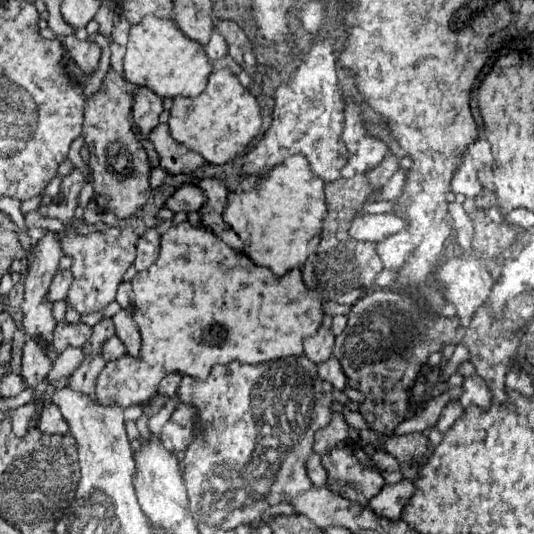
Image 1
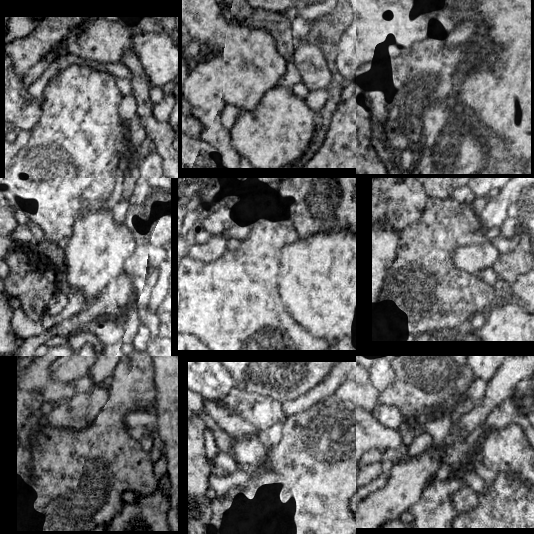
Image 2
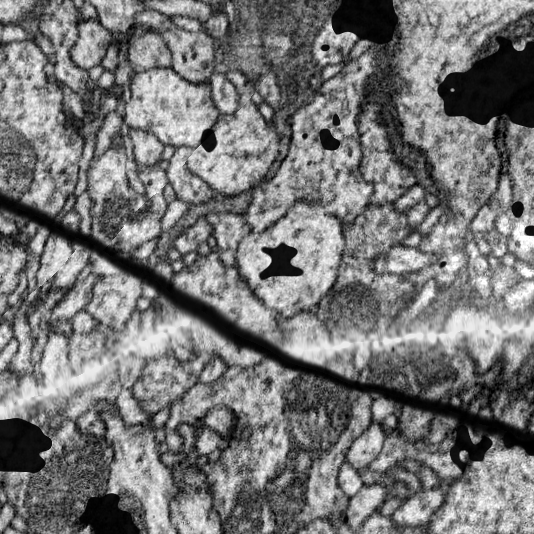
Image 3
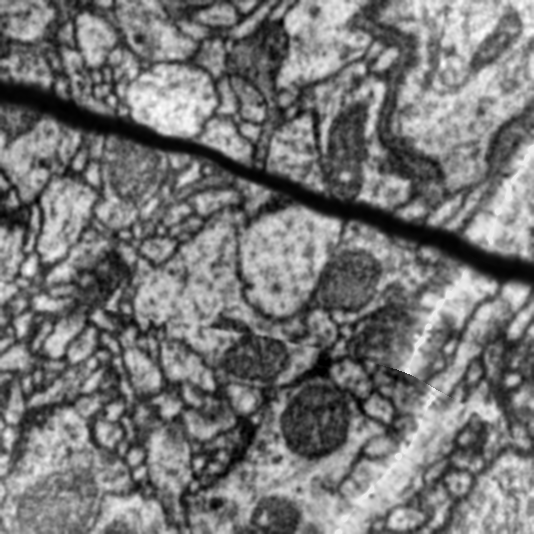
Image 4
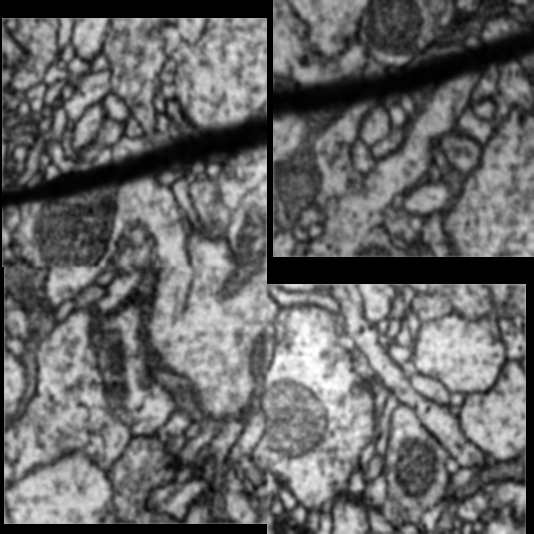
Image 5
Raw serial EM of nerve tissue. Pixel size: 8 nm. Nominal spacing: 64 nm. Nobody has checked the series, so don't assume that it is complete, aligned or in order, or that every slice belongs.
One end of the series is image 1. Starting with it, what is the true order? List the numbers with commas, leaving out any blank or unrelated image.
1, 3, 5, 4, 2

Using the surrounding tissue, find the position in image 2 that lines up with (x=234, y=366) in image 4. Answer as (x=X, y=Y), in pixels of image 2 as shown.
(x=252, y=378)

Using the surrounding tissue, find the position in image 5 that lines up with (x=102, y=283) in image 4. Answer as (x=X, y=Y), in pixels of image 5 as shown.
(x=144, y=59)

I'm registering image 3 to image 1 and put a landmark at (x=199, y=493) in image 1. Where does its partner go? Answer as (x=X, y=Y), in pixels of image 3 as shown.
(x=229, y=501)

